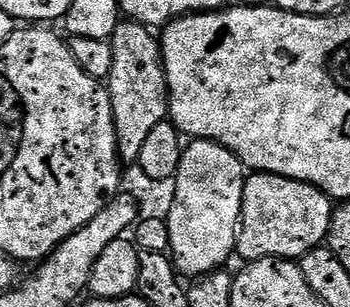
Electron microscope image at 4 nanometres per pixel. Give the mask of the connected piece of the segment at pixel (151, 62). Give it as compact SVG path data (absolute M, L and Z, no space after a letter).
M121 20L110 40L114 51L114 67L110 67L106 88L114 107L120 160L124 163L136 163L140 160L142 147L150 136L150 130L158 127L158 123L169 120L168 79L164 70L164 56L160 54L159 36L140 21Z

